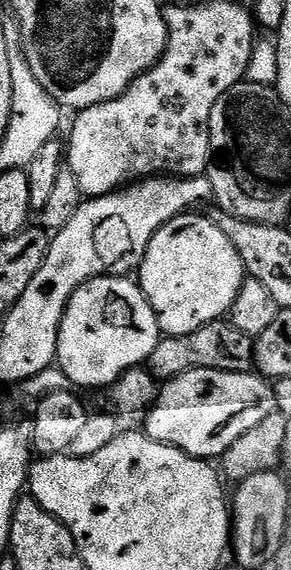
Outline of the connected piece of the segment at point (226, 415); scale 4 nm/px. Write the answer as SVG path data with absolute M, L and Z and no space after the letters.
M201 365L181 369L161 390L159 387L154 401L147 407L148 415L144 418L143 433L155 442L164 442L168 446L176 446L188 454L199 455L203 446L211 447L213 445L216 435L219 434L222 427L230 424L230 420L234 420L236 416L261 401L260 393L266 390L265 379L259 373L251 373L243 374L240 368L217 368Z

